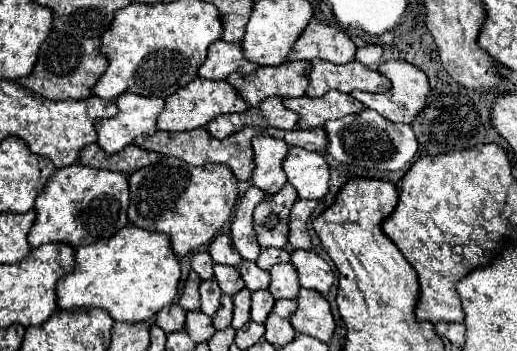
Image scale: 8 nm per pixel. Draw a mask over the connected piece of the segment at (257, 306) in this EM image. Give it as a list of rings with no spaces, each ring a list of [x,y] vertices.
[[[256,291],[252,293],[252,321],[264,323],[274,307],[274,297],[270,291]]]

